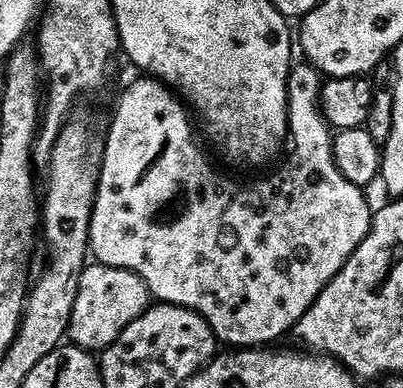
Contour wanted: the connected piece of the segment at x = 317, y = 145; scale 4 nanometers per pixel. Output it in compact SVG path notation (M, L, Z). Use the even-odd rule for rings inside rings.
M307 62L298 64L288 74L288 136L290 144L292 140L292 153L289 154L288 161L281 166L280 172L266 177L265 180L256 180L253 184L239 184L238 181L223 176L218 169L212 168L211 162L204 157L203 150L192 141L192 128L188 125L189 113L186 111L185 105L177 99L173 89L169 88L167 84L147 74L141 75L139 77L141 80L134 81L121 94L120 101L116 104L116 113L112 116L112 125L107 125L106 128L104 157L96 187L94 210L90 218L88 246L91 255L99 263L109 264L115 268L125 268L138 274L149 293L157 301L194 309L199 316L206 318L217 341L221 345L228 344L224 346L268 346L273 343L271 340L278 339L287 328L289 331L298 322L298 318L302 318L304 311L316 301L316 295L328 285L330 278L334 278L334 274L338 274L338 270L346 262L346 258L356 249L358 242L362 242L362 238L368 232L368 227L372 225L373 209L368 208L368 200L364 197L365 189L346 179L334 163L333 133L324 121L324 115L321 114L318 103L322 83L321 73Z

